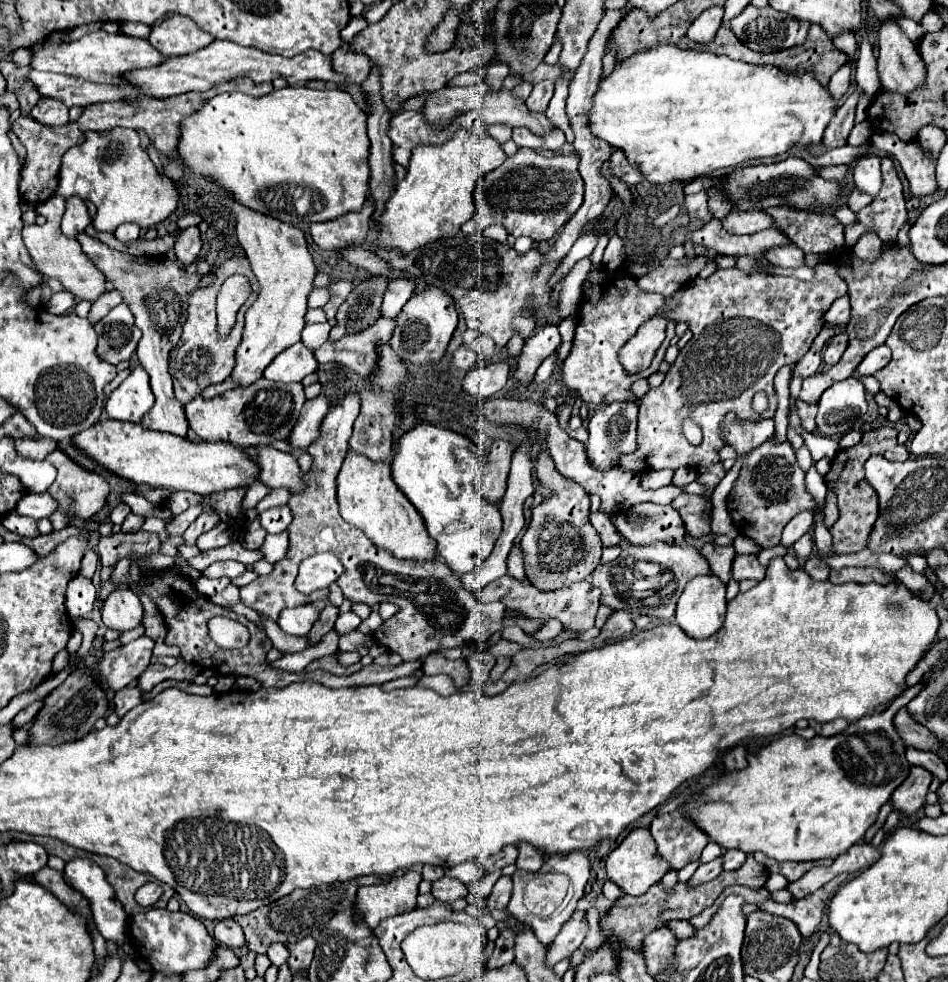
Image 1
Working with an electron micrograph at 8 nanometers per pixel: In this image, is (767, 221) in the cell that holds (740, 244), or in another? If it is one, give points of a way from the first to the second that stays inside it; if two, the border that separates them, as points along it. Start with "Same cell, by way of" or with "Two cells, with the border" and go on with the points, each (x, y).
Two cells, with the border (721, 221), (723, 228), (728, 233), (736, 235), (751, 235), (774, 226)

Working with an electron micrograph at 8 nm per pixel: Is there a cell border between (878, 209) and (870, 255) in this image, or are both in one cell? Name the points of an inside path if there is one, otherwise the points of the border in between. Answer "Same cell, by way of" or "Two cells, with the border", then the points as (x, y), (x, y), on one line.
Two cells, with the border (850, 249), (856, 245), (862, 235), (869, 232), (876, 233), (884, 245)

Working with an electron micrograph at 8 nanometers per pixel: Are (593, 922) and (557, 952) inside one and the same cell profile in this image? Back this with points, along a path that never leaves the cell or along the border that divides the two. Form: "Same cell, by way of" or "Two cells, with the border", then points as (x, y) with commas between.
Two cells, with the border (570, 959), (572, 958), (573, 953), (581, 946), (586, 937), (587, 932), (589, 931), (589, 925), (587, 924), (586, 919), (587, 911)

